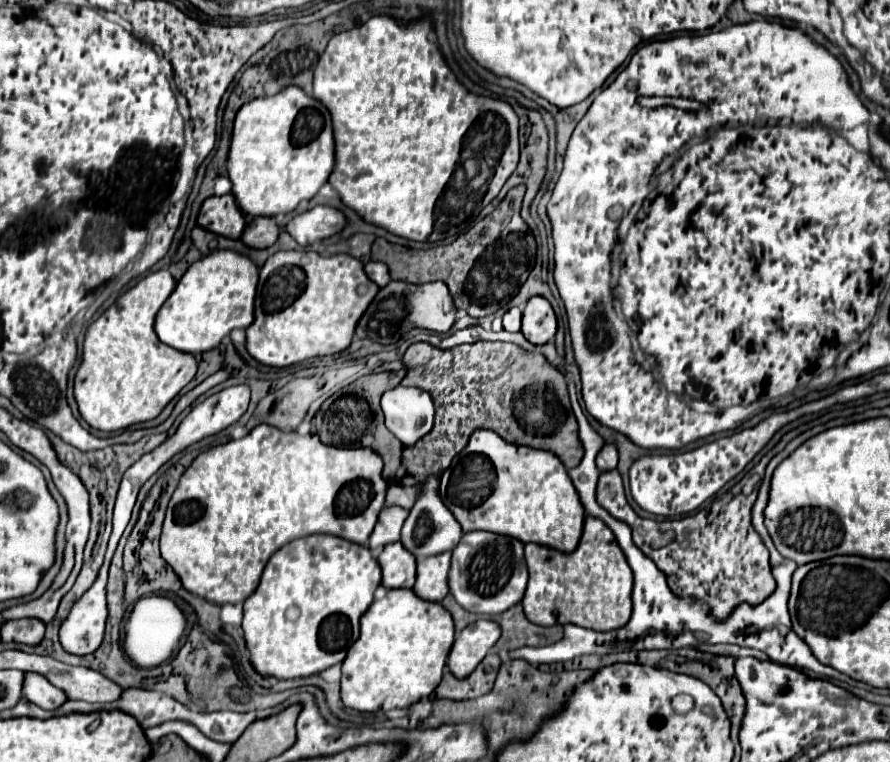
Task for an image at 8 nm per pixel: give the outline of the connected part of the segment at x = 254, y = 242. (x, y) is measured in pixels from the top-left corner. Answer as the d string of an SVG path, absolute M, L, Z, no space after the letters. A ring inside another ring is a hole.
M248 217L246 229L244 229L240 239L250 249L266 249L266 247L274 245L278 235L280 235L280 229L276 227L274 219L270 219L270 217Z

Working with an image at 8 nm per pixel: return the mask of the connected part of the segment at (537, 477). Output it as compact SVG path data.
M480 429L470 437L466 449L458 457L454 457L452 465L444 471L440 481L440 497L442 503L452 511L456 521L462 525L464 533L492 531L498 535L514 537L522 543L554 547L556 551L564 553L574 551L582 535L584 507L562 461L550 451L508 443L494 431Z

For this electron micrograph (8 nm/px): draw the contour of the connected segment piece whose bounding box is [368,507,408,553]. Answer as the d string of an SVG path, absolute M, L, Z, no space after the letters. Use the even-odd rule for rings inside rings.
M402 507L382 509L382 513L378 517L378 525L374 527L374 531L368 539L368 549L372 553L376 553L384 545L398 541L400 539L400 529L402 529L402 523L406 521L406 517L408 517L408 511L402 509Z

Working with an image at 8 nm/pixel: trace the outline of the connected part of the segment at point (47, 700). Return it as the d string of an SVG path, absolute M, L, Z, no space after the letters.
M26 673L24 697L42 709L58 709L62 703L68 701L62 689L54 687L50 681L46 681L46 677L38 673Z

